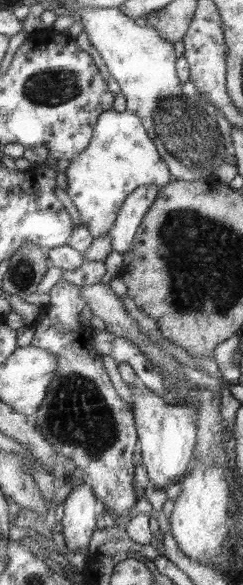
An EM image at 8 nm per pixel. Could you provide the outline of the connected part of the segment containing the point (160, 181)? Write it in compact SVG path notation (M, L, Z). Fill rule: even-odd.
M107 110L102 114L90 146L70 161L65 175L68 181L66 194L94 238L110 233L123 203L138 187L163 187L173 179L169 165L150 139L141 117L128 110L123 113Z

